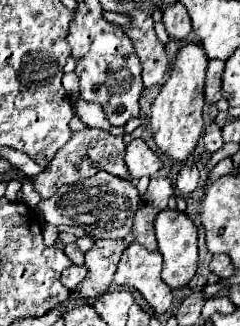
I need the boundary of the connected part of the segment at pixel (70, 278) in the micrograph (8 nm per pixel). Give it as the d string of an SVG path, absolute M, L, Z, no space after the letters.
M71 265L71 267L67 267L65 271L63 271L63 275L61 275L61 283L69 289L69 291L73 291L83 279L85 279L85 275L87 275L87 267L85 265Z

